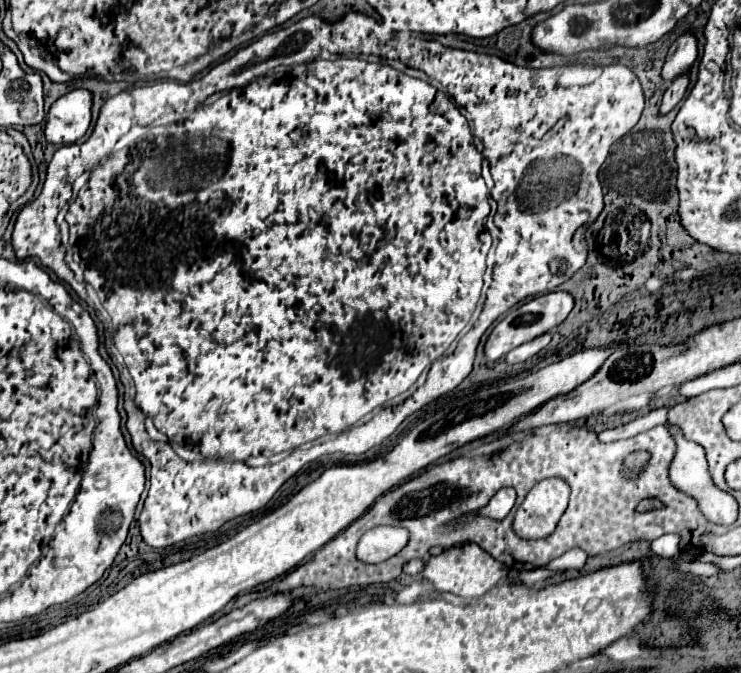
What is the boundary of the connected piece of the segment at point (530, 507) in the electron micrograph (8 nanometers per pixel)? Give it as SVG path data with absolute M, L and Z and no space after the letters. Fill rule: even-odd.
M546 479L532 487L524 503L516 509L512 529L530 539L548 537L566 511L570 487L562 479Z

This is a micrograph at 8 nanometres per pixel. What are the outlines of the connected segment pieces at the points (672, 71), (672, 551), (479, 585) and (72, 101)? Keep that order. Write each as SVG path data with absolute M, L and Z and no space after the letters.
M690 33L678 37L672 43L672 47L668 49L668 57L666 57L666 63L662 67L664 83L672 83L676 77L688 73L692 63L696 61L696 57L698 57L696 37L690 35Z
M664 535L664 537L658 537L656 541L652 541L650 545L652 553L658 555L658 557L672 557L678 553L678 535Z
M466 543L460 547L452 547L450 551L444 551L438 557L430 557L422 575L434 583L438 591L450 591L456 595L466 597L482 597L488 589L492 589L500 579L504 579L508 570L502 563L496 561L479 545Z
M74 89L52 103L44 135L50 143L76 143L88 131L90 121L92 93L88 89Z

